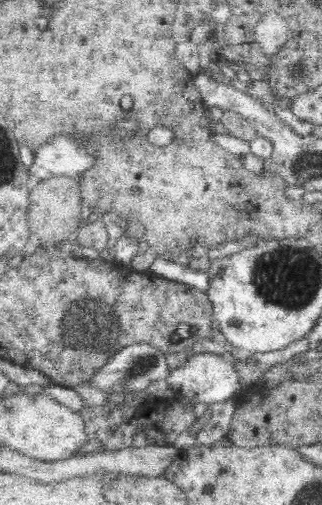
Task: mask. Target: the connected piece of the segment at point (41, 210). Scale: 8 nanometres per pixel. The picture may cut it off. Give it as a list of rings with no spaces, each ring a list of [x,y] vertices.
[[[57,176],[57,178],[51,178],[49,182],[43,180],[41,184],[37,184],[37,188],[33,190],[33,198],[31,198],[33,206],[29,206],[27,218],[29,218],[29,226],[31,226],[30,234],[40,240],[39,245],[42,247],[51,245],[51,247],[58,248],[69,238],[70,232],[79,226],[82,203],[79,194],[81,194],[79,184],[75,182],[75,178],[67,178],[67,176]]]

